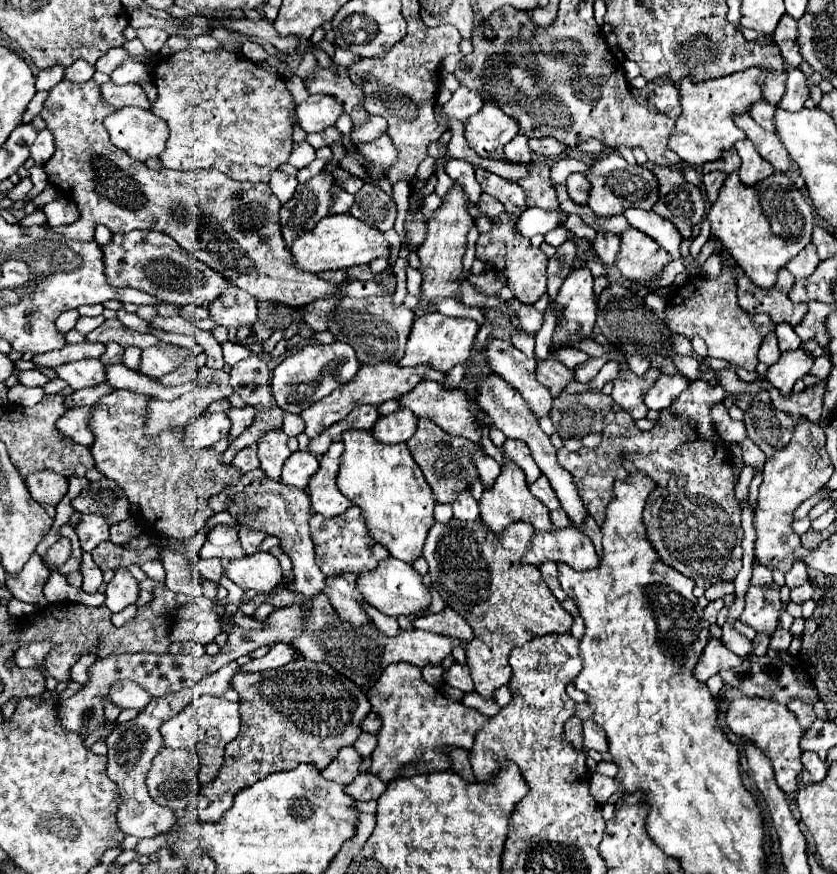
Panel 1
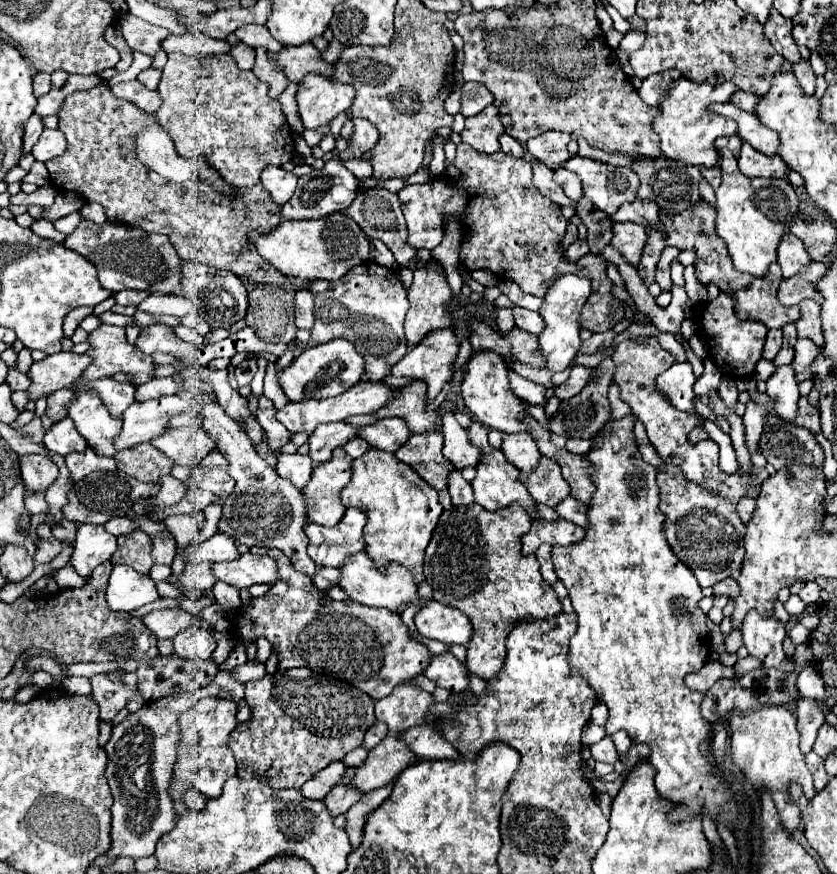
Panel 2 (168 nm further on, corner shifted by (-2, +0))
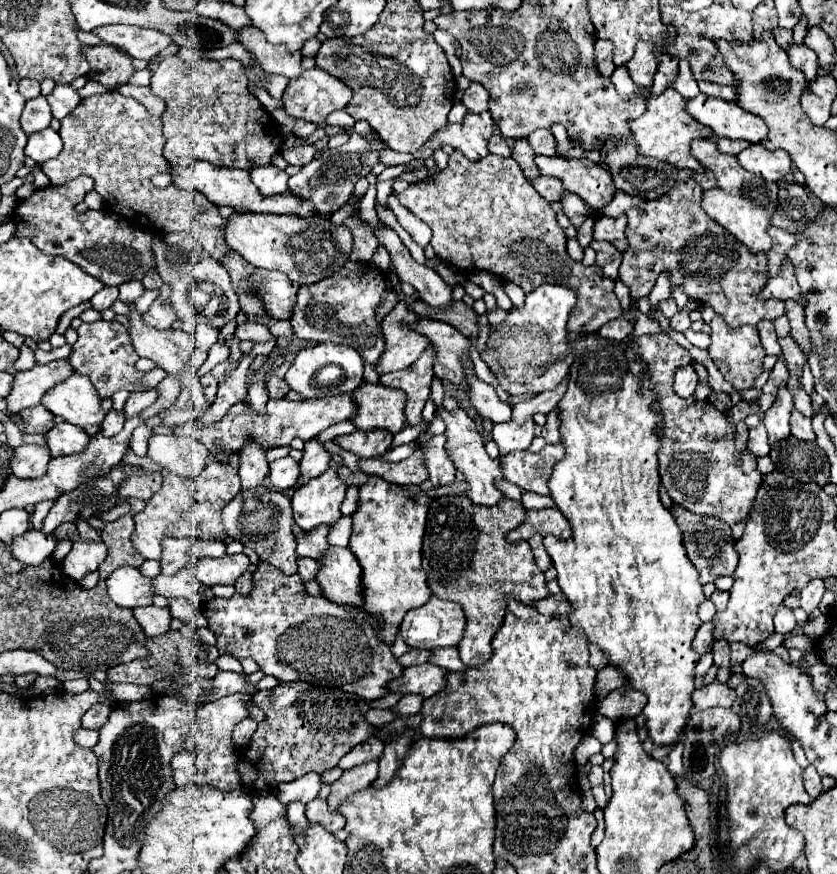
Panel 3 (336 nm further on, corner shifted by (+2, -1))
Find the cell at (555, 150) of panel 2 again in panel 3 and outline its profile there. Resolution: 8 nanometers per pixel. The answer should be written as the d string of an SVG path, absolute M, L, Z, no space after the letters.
M537 130L537 132L529 134L529 142L531 142L535 154L555 156L555 138L553 138L551 130Z

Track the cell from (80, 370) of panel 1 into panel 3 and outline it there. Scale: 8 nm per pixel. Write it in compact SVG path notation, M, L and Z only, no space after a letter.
M111 408L111 412L105 416L105 420L103 420L103 424L101 424L101 434L103 434L103 436L115 436L115 434L121 432L123 424L125 424L123 412L117 412L117 410Z

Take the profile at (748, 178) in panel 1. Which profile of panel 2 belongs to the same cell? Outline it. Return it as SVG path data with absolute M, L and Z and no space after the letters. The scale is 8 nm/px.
M743 143L739 155L739 169L745 177L785 177L787 165L779 155L767 157L755 151L749 143Z

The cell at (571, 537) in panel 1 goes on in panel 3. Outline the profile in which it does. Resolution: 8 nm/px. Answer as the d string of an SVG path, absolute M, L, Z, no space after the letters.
M543 508L543 510L527 510L525 522L507 534L509 542L529 540L533 534L553 534L557 538L567 540L571 536L571 526L567 518L557 508Z

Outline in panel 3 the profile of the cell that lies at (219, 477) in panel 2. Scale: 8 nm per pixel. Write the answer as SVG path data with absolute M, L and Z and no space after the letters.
M209 460L205 470L195 478L173 476L169 472L163 474L163 486L155 492L143 512L135 514L135 530L131 534L131 542L137 552L147 560L159 560L161 542L167 536L189 536L189 538L211 538L225 540L227 532L221 524L221 512L225 504L229 504L241 492L239 474L233 464Z

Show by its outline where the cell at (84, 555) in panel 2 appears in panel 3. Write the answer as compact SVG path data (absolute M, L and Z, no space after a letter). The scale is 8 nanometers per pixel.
M79 540L73 544L71 552L63 560L65 574L73 580L85 578L89 572L97 570L99 564L105 560L105 544L103 542L85 542Z

